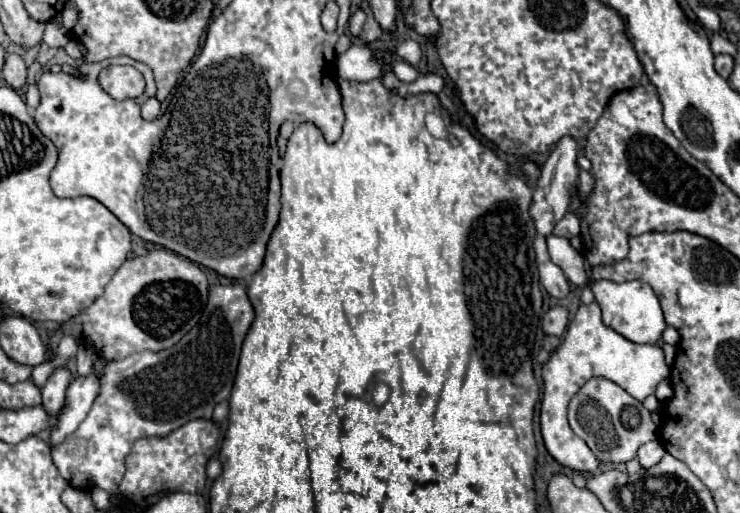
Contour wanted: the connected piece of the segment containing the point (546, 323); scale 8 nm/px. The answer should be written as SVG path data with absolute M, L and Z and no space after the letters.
M555 306L543 316L543 330L545 334L563 336L569 322L569 310L565 306Z

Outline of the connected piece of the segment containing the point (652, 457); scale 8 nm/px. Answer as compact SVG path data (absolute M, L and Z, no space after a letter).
M643 446L643 448L639 448L639 456L637 458L639 458L643 468L651 468L663 458L663 454L665 454L663 446Z

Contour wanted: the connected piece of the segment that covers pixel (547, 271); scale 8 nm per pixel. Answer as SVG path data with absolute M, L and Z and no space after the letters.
M535 240L535 254L537 254L537 266L539 266L539 278L543 288L553 298L565 298L569 294L569 280L565 278L563 270L551 262L545 240Z

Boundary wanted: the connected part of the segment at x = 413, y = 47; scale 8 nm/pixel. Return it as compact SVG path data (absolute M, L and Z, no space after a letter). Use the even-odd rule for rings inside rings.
M407 40L396 47L396 54L410 64L416 65L421 60L421 49L414 40Z

